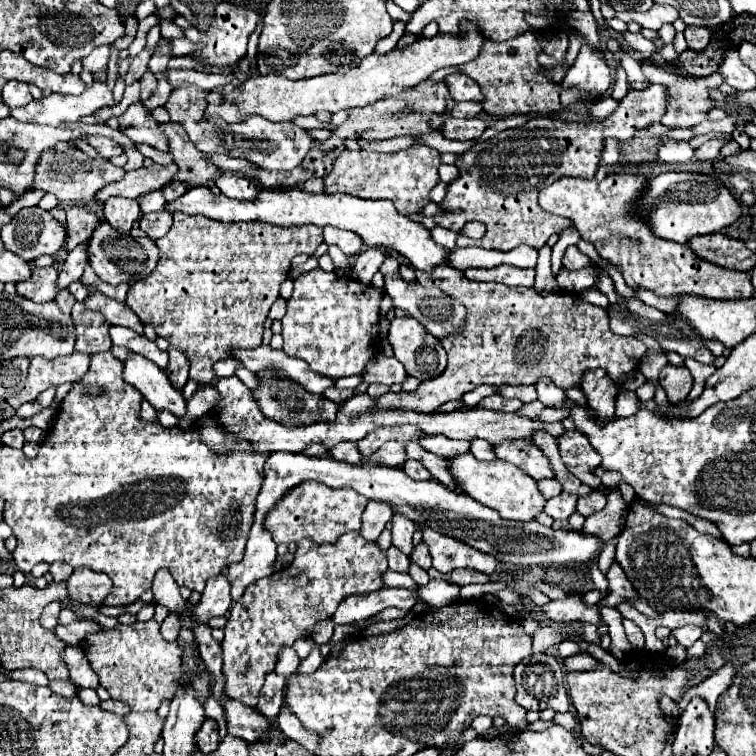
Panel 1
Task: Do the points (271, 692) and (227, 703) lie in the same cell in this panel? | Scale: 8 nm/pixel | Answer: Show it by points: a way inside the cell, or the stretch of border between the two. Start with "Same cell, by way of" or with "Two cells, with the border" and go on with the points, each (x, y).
Two cells, with the border (255, 708), (256, 712), (259, 712), (260, 714), (262, 714), (262, 716), (265, 716), (266, 718), (268, 718), (268, 720), (271, 721)

